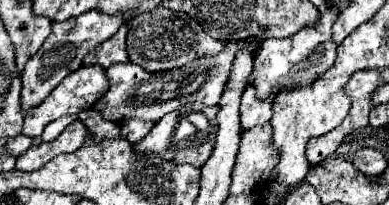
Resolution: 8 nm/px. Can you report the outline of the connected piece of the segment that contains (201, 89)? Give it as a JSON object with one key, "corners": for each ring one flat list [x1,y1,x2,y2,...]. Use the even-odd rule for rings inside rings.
{"corners":[[229,41,225,49,215,57,199,57,179,69,171,69,163,73,147,73,145,69,141,69,131,61,117,63,105,71,109,79,109,89,101,99,97,99,97,103,91,109,99,111,103,119,109,119,113,123,123,123,125,119,145,119,155,123,163,115,175,111,179,105,185,105,189,101,217,105,223,93,233,57,241,45,243,45,241,41]]}

